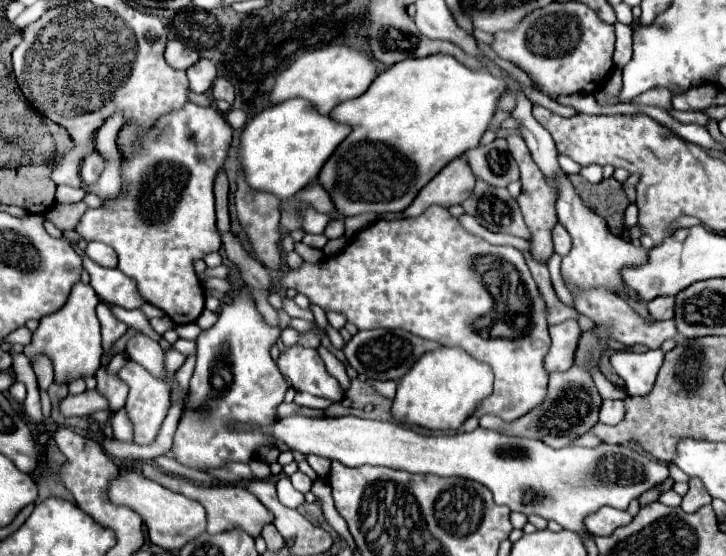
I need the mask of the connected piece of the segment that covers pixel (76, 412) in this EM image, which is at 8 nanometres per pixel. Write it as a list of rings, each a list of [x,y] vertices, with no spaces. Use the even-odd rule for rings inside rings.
[[[86,390],[78,396],[66,396],[60,402],[60,412],[64,416],[88,416],[96,410],[108,410],[106,398],[102,398],[96,390]]]

